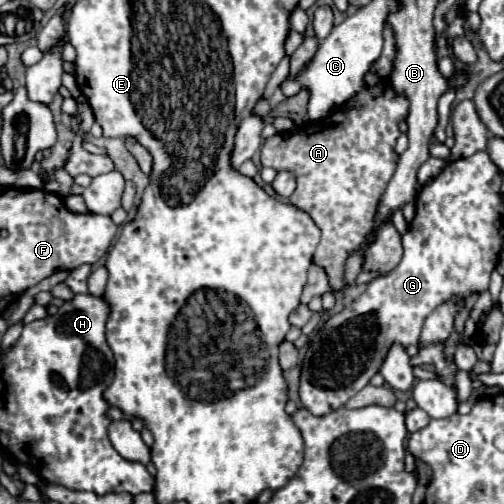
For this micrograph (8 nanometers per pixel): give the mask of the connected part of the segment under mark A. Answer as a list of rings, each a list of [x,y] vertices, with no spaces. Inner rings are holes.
[[[384,24],[384,48],[380,58],[370,66],[370,70],[364,76],[364,88],[354,94],[344,108],[332,112],[324,120],[318,122],[308,122],[292,132],[282,132],[274,134],[272,138],[264,140],[262,152],[260,152],[260,162],[262,166],[270,166],[274,170],[288,170],[296,176],[296,190],[290,196],[290,204],[306,212],[314,224],[322,232],[322,240],[316,248],[316,258],[312,254],[312,262],[320,268],[324,268],[332,292],[338,292],[344,288],[344,264],[346,258],[352,252],[364,252],[364,272],[376,272],[380,276],[392,272],[396,264],[402,260],[402,236],[394,228],[392,220],[376,224],[376,208],[380,204],[380,196],[386,190],[388,180],[392,178],[396,164],[398,164],[398,154],[394,152],[396,140],[400,136],[398,124],[406,120],[408,116],[408,98],[402,94],[396,94],[390,84],[390,74],[394,68],[394,58],[396,58],[396,38],[390,28],[390,24]],[[374,234],[374,240],[366,244],[366,238]]]

